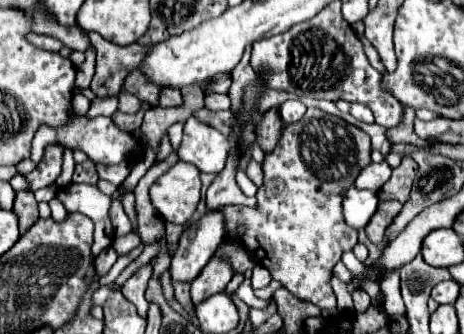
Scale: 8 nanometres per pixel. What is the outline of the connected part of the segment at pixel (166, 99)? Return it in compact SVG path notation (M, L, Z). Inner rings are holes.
M162 88L160 98L158 98L158 106L162 108L170 108L170 106L182 106L182 94L176 88Z

